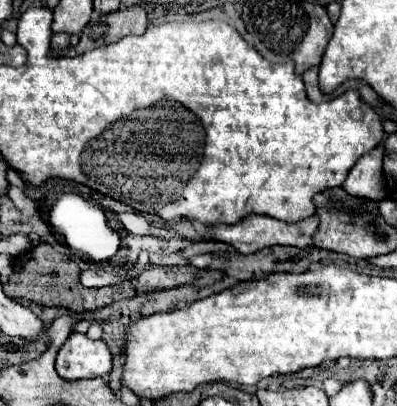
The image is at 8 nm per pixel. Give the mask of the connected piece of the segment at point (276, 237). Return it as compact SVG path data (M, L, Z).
M249 215L237 225L215 225L215 227L207 227L207 229L215 241L223 241L227 245L233 245L243 255L257 253L257 251L261 251L265 247L273 247L273 245L291 245L291 247L305 249L305 247L315 247L313 231L317 231L317 215L303 219L299 223L291 223L291 225L271 219L267 215Z

